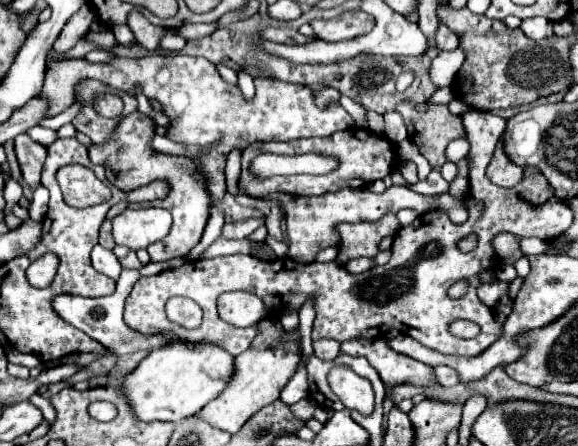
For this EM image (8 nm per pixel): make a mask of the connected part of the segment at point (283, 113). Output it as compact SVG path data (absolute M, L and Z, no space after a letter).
M145 56L145 58L113 58L111 62L91 64L87 60L51 60L45 70L43 90L39 98L47 98L47 118L61 114L73 104L73 86L81 78L97 78L115 90L123 90L131 96L145 94L149 100L157 100L163 108L163 114L169 118L167 138L181 142L185 146L199 146L205 152L197 156L201 162L197 166L199 176L203 178L207 192L211 192L211 210L209 220L203 232L201 242L189 250L187 260L199 260L201 254L221 236L225 224L219 202L227 192L225 180L225 162L233 148L243 152L249 144L269 141L291 141L311 136L329 136L333 132L355 126L349 112L331 102L327 108L315 104L315 94L301 84L287 84L281 80L271 80L265 76L255 78L255 98L245 100L239 86L225 82L215 64L205 58L193 56Z

